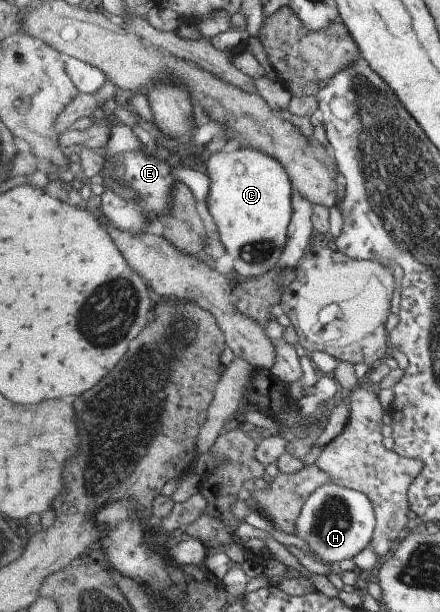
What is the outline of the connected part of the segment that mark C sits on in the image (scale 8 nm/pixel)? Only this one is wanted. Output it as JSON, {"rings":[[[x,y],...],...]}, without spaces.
{"rings":[[[234,150],[226,154],[214,154],[207,160],[207,175],[212,180],[212,188],[208,194],[208,208],[216,222],[222,237],[222,244],[233,260],[233,268],[239,279],[261,277],[277,268],[278,260],[284,254],[284,246],[288,240],[289,226],[294,216],[292,196],[295,189],[288,170],[272,156],[254,150]]]}

